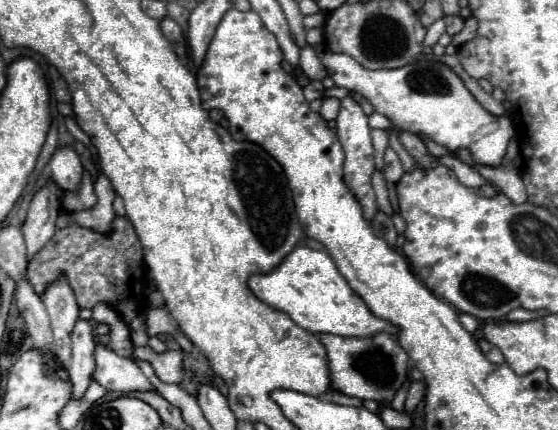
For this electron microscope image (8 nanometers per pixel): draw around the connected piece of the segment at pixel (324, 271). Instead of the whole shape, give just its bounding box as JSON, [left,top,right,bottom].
[249,246,397,338]

